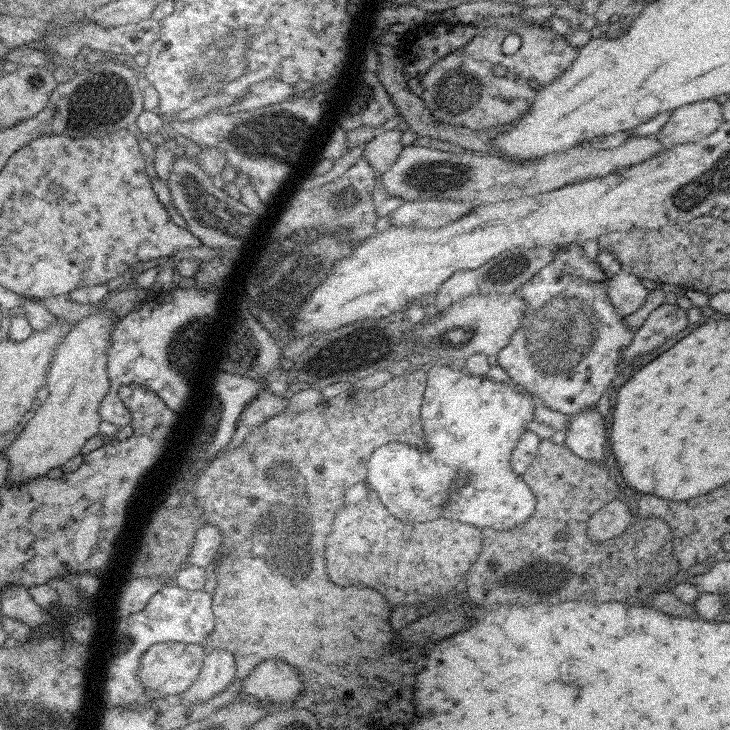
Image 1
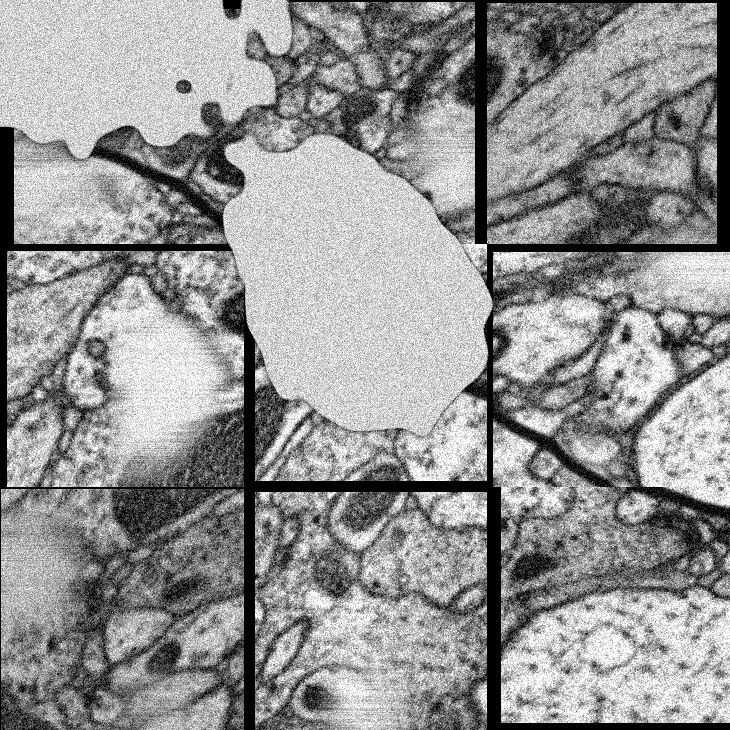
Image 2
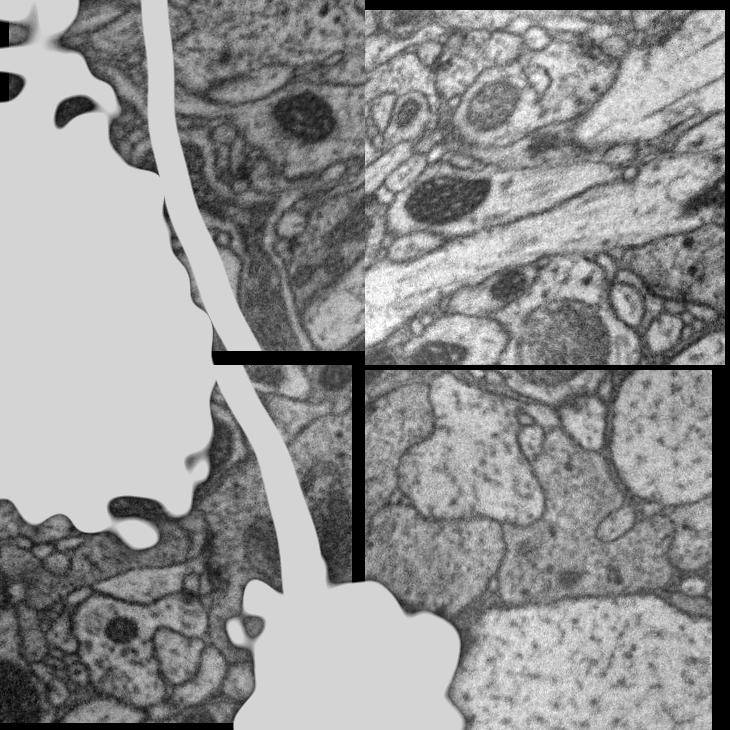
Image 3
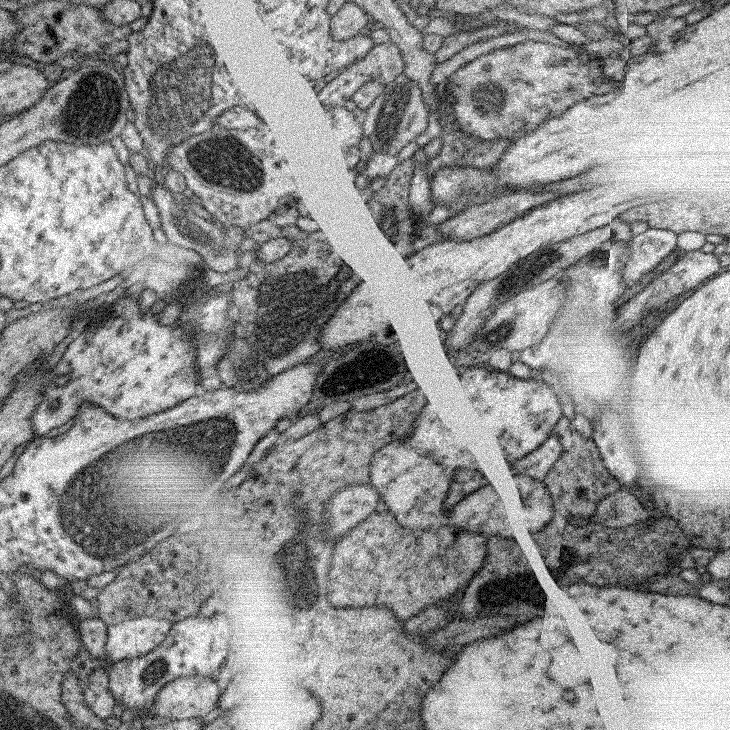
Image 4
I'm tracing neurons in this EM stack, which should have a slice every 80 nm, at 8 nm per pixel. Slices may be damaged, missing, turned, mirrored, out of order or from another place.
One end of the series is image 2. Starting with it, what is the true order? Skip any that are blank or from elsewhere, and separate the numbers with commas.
2, 4, 1, 3

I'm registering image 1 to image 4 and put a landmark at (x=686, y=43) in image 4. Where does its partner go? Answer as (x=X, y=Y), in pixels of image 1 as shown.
(x=634, y=28)

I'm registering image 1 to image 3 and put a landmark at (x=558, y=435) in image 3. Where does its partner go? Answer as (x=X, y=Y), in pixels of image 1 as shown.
(x=554, y=435)

